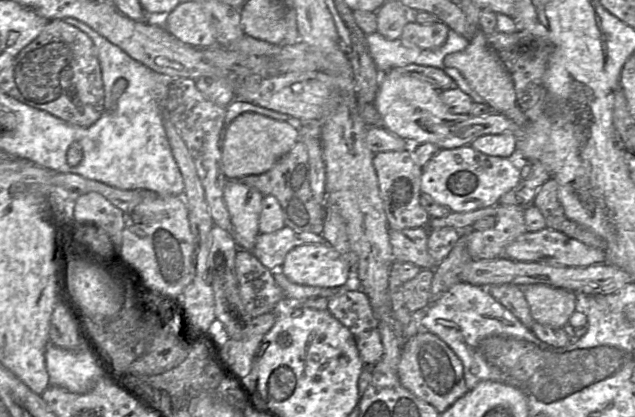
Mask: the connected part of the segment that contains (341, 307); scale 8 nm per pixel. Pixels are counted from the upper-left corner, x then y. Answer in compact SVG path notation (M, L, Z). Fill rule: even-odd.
M361 289L338 293L329 298L327 310L350 330L364 364L375 365L381 359L384 347L378 319L366 293Z

